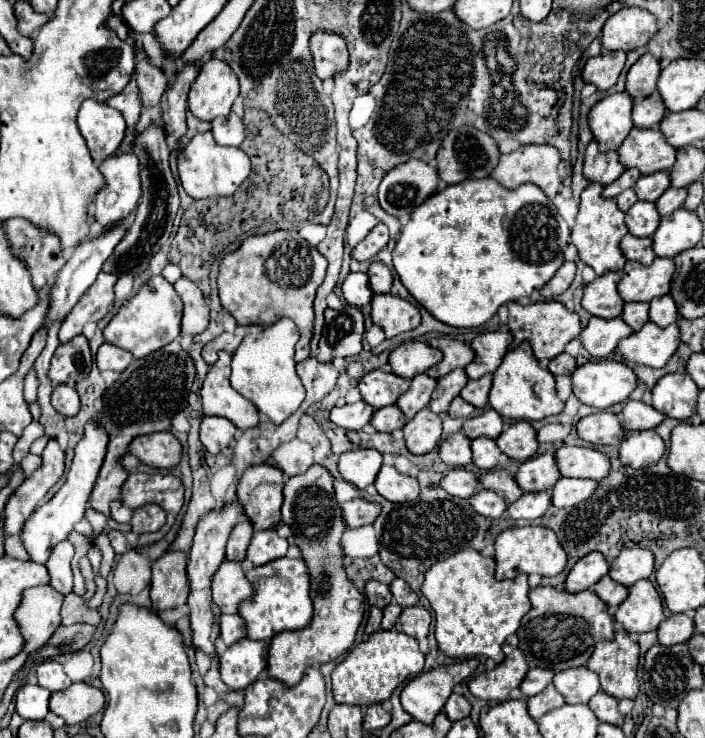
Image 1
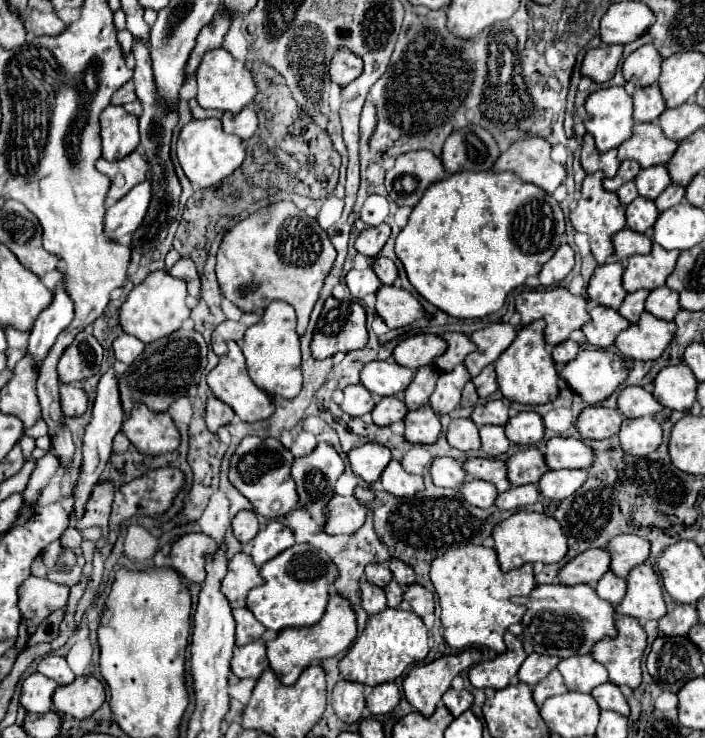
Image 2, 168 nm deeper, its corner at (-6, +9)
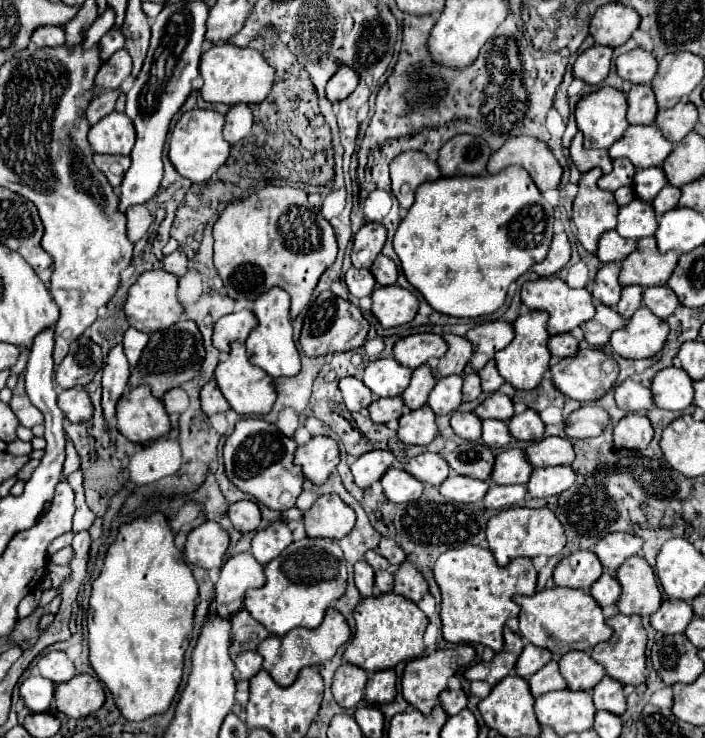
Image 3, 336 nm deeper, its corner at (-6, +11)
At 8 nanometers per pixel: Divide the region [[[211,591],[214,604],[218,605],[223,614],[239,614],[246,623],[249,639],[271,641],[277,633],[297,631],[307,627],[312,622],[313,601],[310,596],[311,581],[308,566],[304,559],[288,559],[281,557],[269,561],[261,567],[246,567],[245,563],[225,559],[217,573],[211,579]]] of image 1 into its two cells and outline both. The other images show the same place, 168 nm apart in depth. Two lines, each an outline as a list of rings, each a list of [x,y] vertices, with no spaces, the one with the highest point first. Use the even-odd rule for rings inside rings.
[[[281,557],[261,567],[250,565],[245,573],[254,591],[248,599],[240,602],[237,614],[246,623],[249,639],[271,641],[277,633],[297,631],[312,622],[311,581],[304,559]]]
[[[225,559],[211,579],[214,604],[223,614],[237,614],[240,602],[248,599],[254,591],[246,578],[245,563]]]

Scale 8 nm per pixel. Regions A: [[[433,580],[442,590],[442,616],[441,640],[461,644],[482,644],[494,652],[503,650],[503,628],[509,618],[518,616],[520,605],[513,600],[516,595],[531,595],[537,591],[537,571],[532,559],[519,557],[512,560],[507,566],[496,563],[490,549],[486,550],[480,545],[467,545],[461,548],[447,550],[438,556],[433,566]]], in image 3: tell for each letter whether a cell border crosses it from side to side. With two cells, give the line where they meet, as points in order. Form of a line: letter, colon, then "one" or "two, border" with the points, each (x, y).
A: one

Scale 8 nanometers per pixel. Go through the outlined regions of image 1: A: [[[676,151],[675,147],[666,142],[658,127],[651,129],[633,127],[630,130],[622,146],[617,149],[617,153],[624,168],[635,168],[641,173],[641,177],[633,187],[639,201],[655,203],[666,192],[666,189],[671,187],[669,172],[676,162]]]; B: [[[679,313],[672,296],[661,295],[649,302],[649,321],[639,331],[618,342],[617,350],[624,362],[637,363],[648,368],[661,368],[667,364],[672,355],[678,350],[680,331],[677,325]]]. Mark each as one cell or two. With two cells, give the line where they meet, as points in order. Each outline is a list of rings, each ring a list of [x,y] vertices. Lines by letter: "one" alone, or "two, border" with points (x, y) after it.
A: two, border (668, 172), (658, 170), (650, 174), (641, 175)
B: two, border (649, 321), (657, 326), (676, 323)

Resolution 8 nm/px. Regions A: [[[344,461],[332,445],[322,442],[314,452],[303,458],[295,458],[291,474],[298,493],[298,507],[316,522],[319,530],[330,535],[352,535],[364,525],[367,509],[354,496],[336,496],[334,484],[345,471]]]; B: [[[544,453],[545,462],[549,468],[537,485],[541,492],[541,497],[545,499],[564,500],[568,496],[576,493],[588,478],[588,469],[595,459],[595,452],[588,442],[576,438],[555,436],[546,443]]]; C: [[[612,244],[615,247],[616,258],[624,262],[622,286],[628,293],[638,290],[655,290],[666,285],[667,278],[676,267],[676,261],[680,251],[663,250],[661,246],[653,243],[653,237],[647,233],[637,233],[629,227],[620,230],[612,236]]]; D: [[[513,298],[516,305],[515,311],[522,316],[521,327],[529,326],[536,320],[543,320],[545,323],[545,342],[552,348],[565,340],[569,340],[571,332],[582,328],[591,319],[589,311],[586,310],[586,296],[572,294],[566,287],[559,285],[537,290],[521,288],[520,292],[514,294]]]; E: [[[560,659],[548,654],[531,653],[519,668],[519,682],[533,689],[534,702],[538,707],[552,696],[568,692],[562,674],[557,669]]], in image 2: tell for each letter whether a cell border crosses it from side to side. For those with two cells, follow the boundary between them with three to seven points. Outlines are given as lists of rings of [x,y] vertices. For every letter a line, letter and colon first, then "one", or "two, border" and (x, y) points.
A: two, border (334, 494), (326, 506), (328, 517), (324, 522), (323, 530)
B: two, border (587, 469), (561, 468), (549, 470)
C: two, border (653, 243), (648, 253), (636, 253), (623, 261)
D: one
E: two, border (556, 669), (554, 668), (532, 688)

